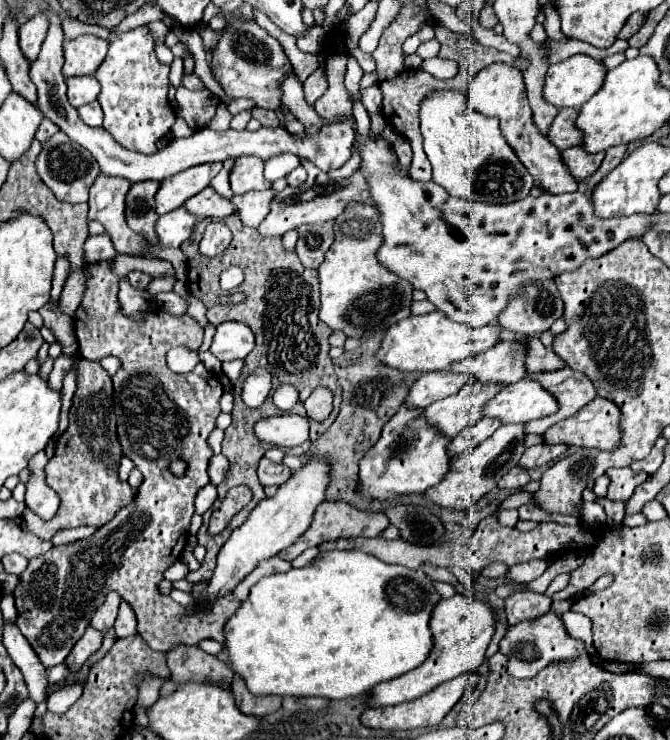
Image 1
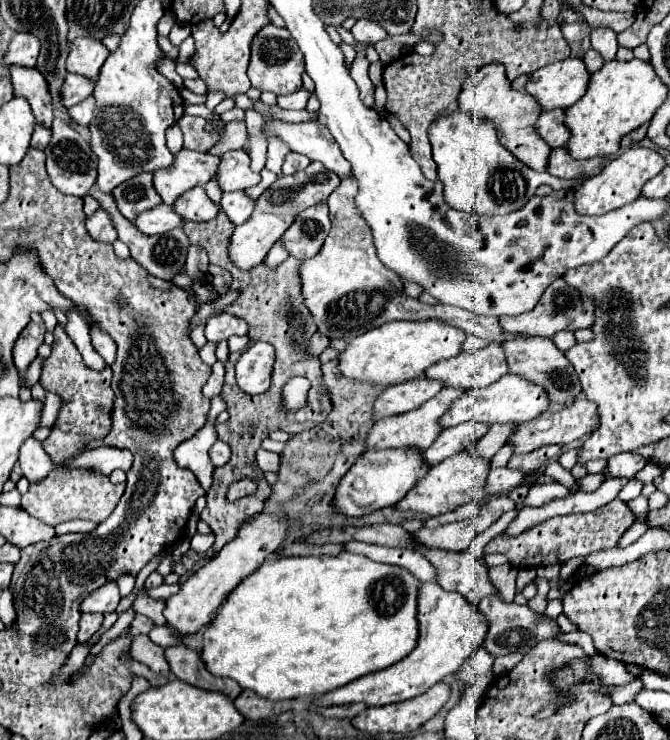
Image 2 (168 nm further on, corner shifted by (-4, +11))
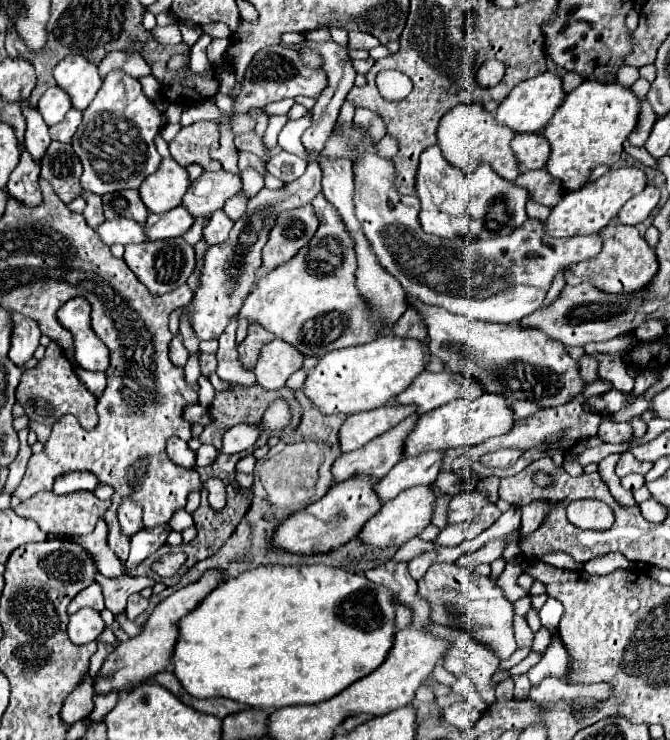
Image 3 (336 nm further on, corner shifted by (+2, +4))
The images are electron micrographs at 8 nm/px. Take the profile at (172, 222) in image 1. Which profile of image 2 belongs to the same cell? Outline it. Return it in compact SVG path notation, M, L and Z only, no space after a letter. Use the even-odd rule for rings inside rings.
M160 203L156 209L144 211L140 213L132 225L144 233L144 235L156 235L156 233L166 233L168 229L174 229L176 225L180 225L180 217L176 217L176 213L172 213L172 207Z

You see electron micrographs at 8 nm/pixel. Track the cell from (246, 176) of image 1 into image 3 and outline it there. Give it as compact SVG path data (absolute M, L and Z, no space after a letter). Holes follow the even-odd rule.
M226 170L204 172L190 184L182 204L192 216L210 216L214 210L224 208L224 202L240 190L242 180L238 174Z

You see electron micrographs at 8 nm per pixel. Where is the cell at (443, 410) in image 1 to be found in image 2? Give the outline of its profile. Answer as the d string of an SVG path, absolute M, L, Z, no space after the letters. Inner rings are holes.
M444 389L434 395L430 401L426 401L424 405L420 405L416 411L408 411L400 417L388 417L386 421L378 421L366 437L366 451L368 449L400 449L400 447L418 447L418 449L428 449L428 445L432 445L432 441L440 435L442 429L436 429L436 417L440 417L440 413L448 411L448 405L452 405L452 401L462 393L462 389Z

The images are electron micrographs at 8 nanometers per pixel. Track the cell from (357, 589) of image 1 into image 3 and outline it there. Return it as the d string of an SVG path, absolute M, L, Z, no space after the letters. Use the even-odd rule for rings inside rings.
M312 564L312 566L260 566L256 570L248 570L244 574L238 574L236 578L224 580L214 592L210 592L202 604L184 616L180 620L180 640L174 648L174 674L182 682L184 690L190 692L196 698L214 698L214 696L224 696L236 702L242 702L252 708L284 708L292 704L318 704L324 702L356 680L368 676L374 672L388 656L392 644L394 644L394 634L396 634L396 604L394 604L394 592L386 586L370 582L366 576L342 570L342 568L332 568L324 564Z

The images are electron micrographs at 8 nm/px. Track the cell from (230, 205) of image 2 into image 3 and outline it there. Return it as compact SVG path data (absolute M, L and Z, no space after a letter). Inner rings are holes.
M222 210L214 212L214 214L210 216L208 226L204 228L204 238L206 238L206 242L208 242L210 246L214 246L214 244L220 244L220 242L228 240L228 234L230 234L232 226L234 226L234 222L226 216L226 212L222 212Z

